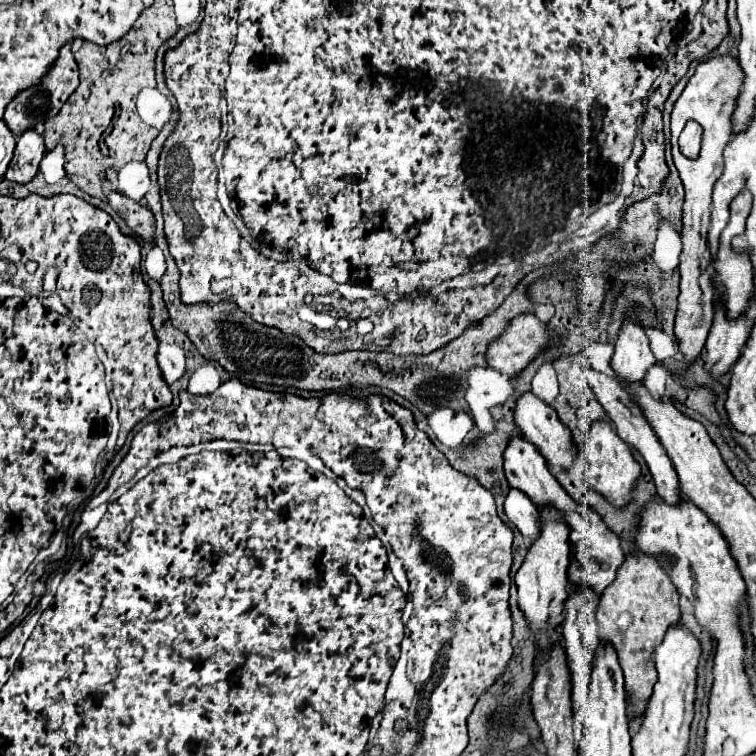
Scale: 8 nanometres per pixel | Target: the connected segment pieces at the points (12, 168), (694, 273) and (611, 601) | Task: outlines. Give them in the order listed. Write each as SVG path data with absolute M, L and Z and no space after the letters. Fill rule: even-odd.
M35 130L25 132L19 136L13 162L9 164L9 170L5 172L5 178L17 184L27 184L33 180L33 176L39 172L39 162L45 154L45 144L43 136L37 134Z
M717 56L709 58L707 62L701 62L687 82L683 94L675 102L673 114L671 114L671 154L673 162L679 170L679 176L685 186L685 202L683 202L683 230L681 230L681 262L679 262L679 274L681 274L681 294L679 294L679 308L675 318L675 336L679 344L679 352L683 354L683 360L687 364L695 362L705 346L711 322L713 322L713 286L711 286L711 274L709 274L709 262L707 262L707 232L711 222L711 194L717 178L723 174L723 148L731 140L731 112L735 110L735 98L737 90L741 86L741 66L737 66L737 60L731 56ZM695 120L703 126L703 142L699 158L691 160L679 152L679 134L685 126L685 122Z
M633 552L625 558L623 566L617 572L615 582L605 588L597 606L597 638L605 646L613 646L619 666L625 676L627 692L627 714L629 720L637 720L645 714L647 702L651 698L651 688L657 680L657 672L649 660L651 648L661 644L661 638L671 626L677 626L681 620L679 612L679 594L669 576L663 572L659 562L653 556L643 552Z

